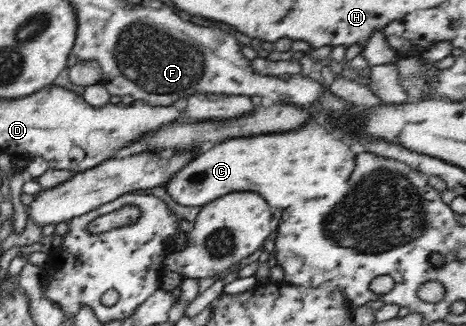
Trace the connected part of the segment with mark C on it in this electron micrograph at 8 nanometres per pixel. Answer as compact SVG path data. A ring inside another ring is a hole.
M306 126L292 134L256 136L244 140L228 140L197 154L161 188L174 202L187 207L204 207L230 192L256 192L274 208L293 207L300 200L320 198L330 188L340 186L354 168L355 154L346 144L328 134L324 127Z

